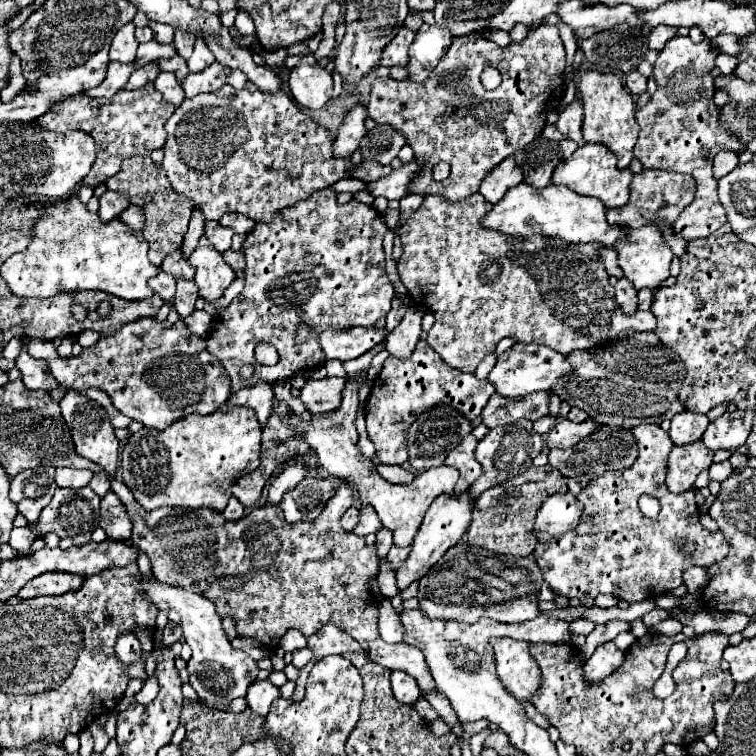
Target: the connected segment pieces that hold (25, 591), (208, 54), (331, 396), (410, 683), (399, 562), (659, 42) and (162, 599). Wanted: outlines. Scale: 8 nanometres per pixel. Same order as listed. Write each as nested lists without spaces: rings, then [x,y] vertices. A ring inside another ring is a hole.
[[[47,572],[29,580],[25,588],[19,590],[19,598],[35,598],[35,596],[59,596],[69,590],[79,590],[83,584],[81,576],[71,576],[65,572]]]
[[[197,38],[197,42],[195,42],[195,50],[193,50],[193,56],[187,60],[189,70],[191,70],[191,72],[199,72],[199,70],[207,68],[207,66],[213,64],[213,62],[215,62],[213,52],[209,50],[209,46],[207,46],[201,38]]]
[[[321,378],[321,380],[307,380],[301,388],[299,400],[311,414],[325,414],[339,406],[341,392],[345,388],[343,378]]]
[[[391,672],[391,690],[395,698],[403,704],[413,704],[421,696],[415,678],[407,672]]]
[[[391,546],[391,550],[389,550],[389,554],[387,554],[387,560],[391,562],[391,568],[401,568],[403,564],[405,564],[405,560],[407,560],[407,556],[409,556],[409,552],[411,552],[411,546],[405,546],[405,548],[399,548],[399,546]]]
[[[657,26],[657,28],[653,28],[653,30],[649,32],[649,36],[647,36],[647,46],[653,48],[653,50],[663,48],[663,44],[665,44],[667,40],[671,40],[671,36],[675,36],[675,34],[677,34],[677,28],[673,28],[673,26]]]
[[[141,576],[137,580],[137,592],[151,602],[153,606],[157,606],[159,610],[165,610],[169,620],[179,624],[183,630],[183,638],[185,642],[191,646],[191,660],[187,662],[187,670],[189,670],[189,682],[195,688],[195,692],[209,704],[209,706],[217,706],[217,704],[225,704],[231,698],[239,698],[247,694],[247,688],[255,682],[259,666],[253,658],[249,658],[245,652],[235,650],[229,640],[225,638],[225,632],[221,628],[221,618],[215,612],[215,606],[211,600],[207,600],[201,594],[177,588],[177,586],[169,586],[151,578]]]

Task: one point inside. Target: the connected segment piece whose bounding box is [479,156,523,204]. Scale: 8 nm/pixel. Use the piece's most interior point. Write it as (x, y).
(504, 176)

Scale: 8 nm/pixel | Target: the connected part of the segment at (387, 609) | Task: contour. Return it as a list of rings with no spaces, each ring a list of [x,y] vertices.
[[[385,598],[379,606],[379,634],[383,636],[383,640],[393,642],[401,642],[405,638],[405,628],[389,598]]]

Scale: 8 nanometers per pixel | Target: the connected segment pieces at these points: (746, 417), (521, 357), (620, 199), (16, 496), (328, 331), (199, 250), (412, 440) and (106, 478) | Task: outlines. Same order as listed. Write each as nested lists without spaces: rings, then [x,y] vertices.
[[[725,412],[717,420],[709,422],[707,430],[701,436],[701,442],[709,450],[735,450],[743,446],[753,424],[753,412]]]
[[[513,344],[507,352],[497,356],[495,368],[489,372],[489,382],[495,384],[497,392],[507,398],[523,398],[539,390],[551,390],[563,376],[569,376],[573,366],[567,356],[539,344]]]
[[[587,142],[585,146],[577,148],[569,160],[561,162],[555,172],[553,172],[553,184],[563,184],[571,188],[573,192],[581,196],[593,196],[599,198],[607,208],[619,208],[625,206],[629,200],[629,184],[631,184],[633,172],[629,168],[619,170],[617,168],[617,156],[607,150],[603,144],[591,144]]]
[[[33,468],[23,470],[11,480],[9,498],[17,504],[19,512],[35,522],[39,518],[41,508],[45,508],[55,492],[55,468]]]
[[[353,326],[353,328],[325,328],[321,334],[317,334],[319,346],[325,352],[325,362],[327,360],[353,360],[361,356],[363,352],[371,350],[375,344],[379,344],[387,332],[375,330],[375,328],[363,328],[363,326]]]
[[[205,236],[199,238],[197,248],[189,256],[189,264],[195,268],[195,284],[199,286],[199,296],[209,302],[215,302],[235,280],[235,272],[223,260],[223,254],[217,252]]]
[[[435,404],[431,408],[427,408],[419,420],[415,420],[415,424],[411,424],[409,434],[407,434],[407,450],[409,450],[409,466],[413,470],[429,470],[435,466],[441,466],[443,460],[447,458],[447,454],[451,452],[451,448],[455,448],[455,444],[459,444],[459,440],[463,440],[463,436],[467,436],[473,430],[469,418],[465,418],[457,408],[449,406],[449,404]]]
[[[67,390],[63,400],[59,402],[59,406],[61,406],[61,414],[67,422],[67,428],[73,436],[73,442],[77,446],[77,454],[103,466],[107,472],[107,474],[95,474],[89,483],[91,490],[103,498],[111,490],[111,478],[115,476],[117,458],[119,458],[119,440],[113,434],[113,426],[107,418],[107,412],[97,402],[89,400],[85,394],[81,394],[77,390]]]

